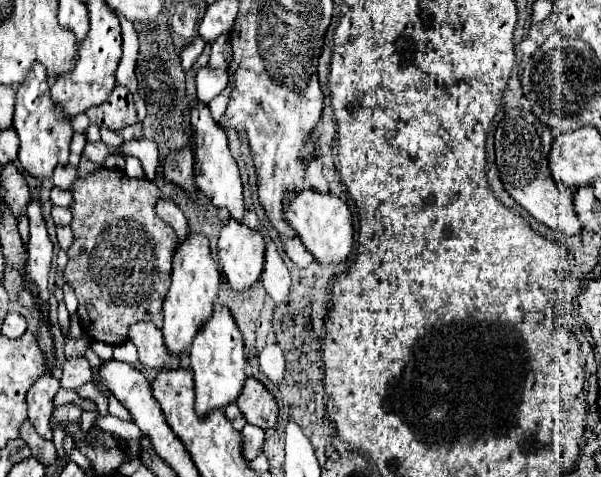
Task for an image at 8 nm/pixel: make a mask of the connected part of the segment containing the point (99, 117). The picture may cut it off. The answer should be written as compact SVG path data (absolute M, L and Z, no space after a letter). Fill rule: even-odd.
M116 84L110 98L100 106L86 110L86 116L90 118L92 124L108 130L118 130L118 128L136 124L134 98L122 84Z

